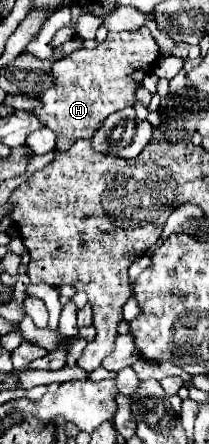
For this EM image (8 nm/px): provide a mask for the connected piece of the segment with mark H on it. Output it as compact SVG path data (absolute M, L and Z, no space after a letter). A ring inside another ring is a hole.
M141 28L137 32L109 32L107 40L101 42L95 50L77 50L61 60L57 60L53 64L53 78L55 78L55 86L45 90L39 98L43 100L43 108L35 110L35 114L39 116L39 120L51 128L57 136L57 152L69 150L77 140L85 138L91 140L95 130L103 124L103 120L117 112L123 110L127 106L135 106L137 110L143 108L141 102L137 102L135 92L141 88L141 82L145 78L145 74L151 72L153 64L159 58L159 46L155 42L155 38L151 36L151 32L147 28Z

